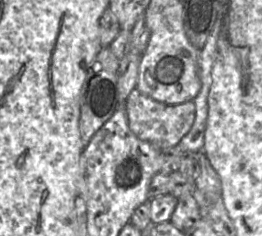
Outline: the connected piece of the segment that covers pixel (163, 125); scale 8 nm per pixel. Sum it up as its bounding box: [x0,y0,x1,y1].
[125,89,196,149]

